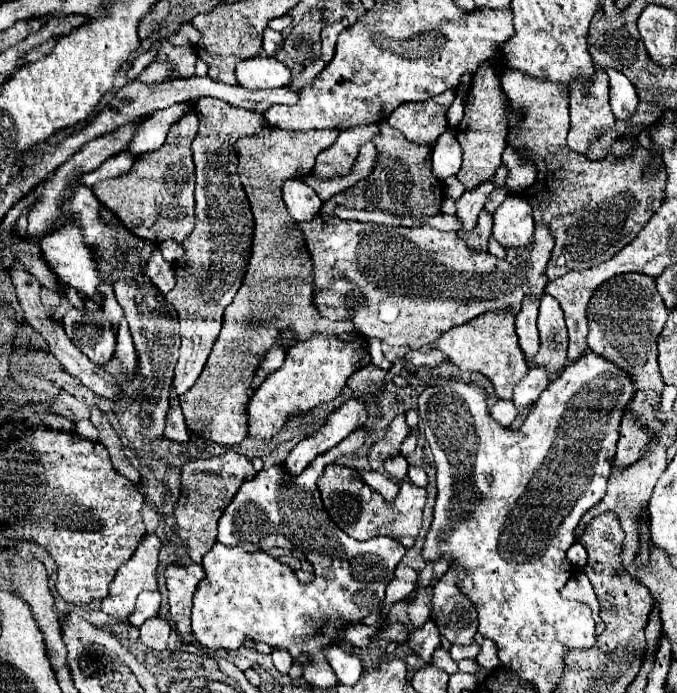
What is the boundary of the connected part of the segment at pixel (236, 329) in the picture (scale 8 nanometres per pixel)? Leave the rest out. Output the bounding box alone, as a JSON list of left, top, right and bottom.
[180,126,356,446]

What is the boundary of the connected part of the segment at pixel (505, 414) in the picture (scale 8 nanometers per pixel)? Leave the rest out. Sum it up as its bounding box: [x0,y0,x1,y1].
[490,400,516,426]

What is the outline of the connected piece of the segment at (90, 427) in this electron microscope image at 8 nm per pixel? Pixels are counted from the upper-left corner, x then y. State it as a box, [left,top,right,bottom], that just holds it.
[76,420,98,440]

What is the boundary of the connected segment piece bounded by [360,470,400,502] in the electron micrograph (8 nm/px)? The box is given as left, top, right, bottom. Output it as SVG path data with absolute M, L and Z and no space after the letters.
M360 470L360 474L362 474L364 482L366 482L370 488L374 488L378 494L384 496L386 502L392 502L392 500L396 498L396 494L398 494L400 488L398 488L398 484L394 484L390 478L386 478L386 476L378 474L378 472L368 472L368 470Z

